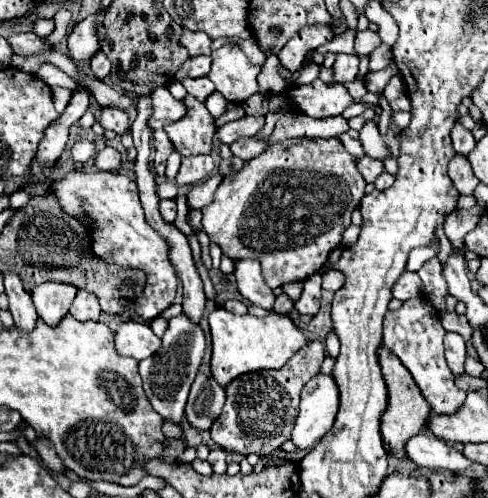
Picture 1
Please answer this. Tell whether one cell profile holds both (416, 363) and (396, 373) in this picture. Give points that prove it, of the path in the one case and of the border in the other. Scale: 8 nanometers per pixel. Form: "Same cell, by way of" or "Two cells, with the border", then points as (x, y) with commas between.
Two cells, with the border (384, 346), (391, 353), (394, 353), (394, 356), (397, 356), (398, 360), (401, 360), (401, 363), (409, 370), (423, 397), (431, 405), (433, 413)

